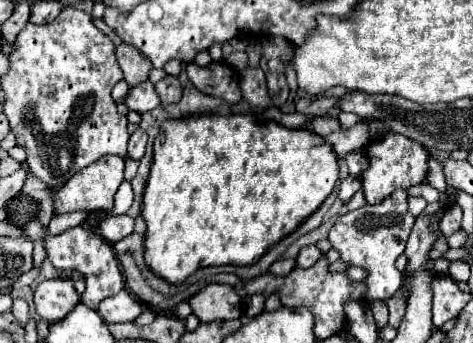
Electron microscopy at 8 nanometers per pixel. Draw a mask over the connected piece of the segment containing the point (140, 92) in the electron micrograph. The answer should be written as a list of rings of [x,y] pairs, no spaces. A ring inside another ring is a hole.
[[[143,82],[143,84],[139,84],[139,86],[129,90],[129,94],[125,98],[125,104],[127,104],[129,110],[145,114],[145,112],[153,110],[155,106],[159,106],[161,100],[159,100],[153,84],[151,82]]]

